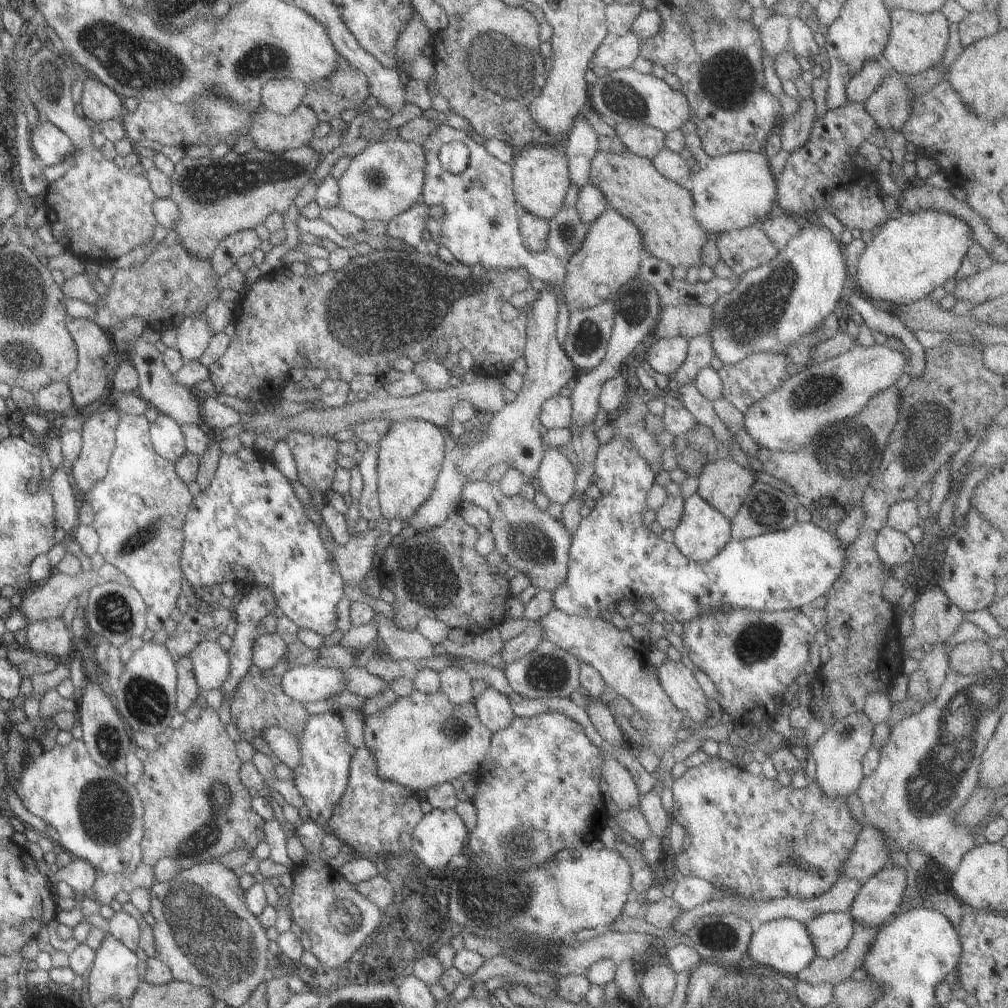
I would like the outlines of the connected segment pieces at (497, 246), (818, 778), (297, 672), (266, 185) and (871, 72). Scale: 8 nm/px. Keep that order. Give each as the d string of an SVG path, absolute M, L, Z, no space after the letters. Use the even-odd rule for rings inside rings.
M439 125L420 145L424 153L424 182L418 199L425 207L441 205L444 216L428 217L425 225L431 234L431 241L441 245L463 265L483 266L485 269L523 268L531 279L549 285L561 286L566 280L566 271L560 260L546 251L529 251L524 248L518 232L518 219L523 214L516 204L512 190L512 164L489 157L463 130L454 130ZM452 141L463 144L468 151L468 164L459 173L449 173L440 168L436 158L441 146Z
M862 711L850 713L833 722L809 748L814 759L814 781L826 797L842 797L854 792L862 780L860 763L871 748L872 724Z
M313 663L298 665L281 676L280 688L290 700L303 704L333 698L344 692L344 672Z
M308 145L288 149L283 153L267 153L254 147L245 154L237 154L231 149L217 159L208 156L191 159L184 156L174 165L173 174L168 176L168 198L176 204L179 212L178 220L171 229L181 238L181 245L188 253L208 260L225 235L244 229L254 229L262 224L269 214L283 214L292 205L297 192L312 180L318 163L318 157Z
M882 60L866 61L845 86L846 101L863 103L886 78L889 68Z

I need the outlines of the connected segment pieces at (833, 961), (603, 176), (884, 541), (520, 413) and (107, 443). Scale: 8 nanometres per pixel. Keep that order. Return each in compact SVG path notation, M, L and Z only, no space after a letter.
M856 924L854 928L851 939L841 953L829 959L814 957L813 961L795 976L796 981L811 985L827 982L835 986L848 979L854 970L862 966L865 954L881 926Z
M598 150L588 167L588 182L597 186L610 208L637 228L644 253L665 262L669 269L701 265L700 253L708 234L692 218L693 198L687 186L670 182L653 169L649 159L628 151L610 154Z
M882 527L875 536L873 551L884 566L909 565L912 562L913 544L904 533Z
M550 291L539 293L539 298L529 305L527 316L523 316L526 320L526 342L522 357L527 370L523 375L521 389L516 393L513 402L506 403L498 412L493 413L493 418L485 426L485 437L480 442L473 443L465 437L457 441L457 445L450 452L444 454L432 494L410 516L410 522L405 522L405 525L412 526L416 532L442 525L461 502L459 499L463 486L470 481L480 481L495 462L505 464L508 469L517 470L525 478L525 483L533 483L544 454L538 432L541 404L552 395L557 395L559 389L565 387L570 378L573 379L576 370L556 342L557 300Z
M103 404L84 420L83 428L78 433L80 452L69 470L75 490L79 493L85 493L105 475L119 418L120 414L113 406Z

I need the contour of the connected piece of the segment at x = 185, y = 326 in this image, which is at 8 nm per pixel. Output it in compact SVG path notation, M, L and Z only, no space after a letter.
M202 312L181 320L175 330L176 338L172 348L184 362L197 361L213 336L206 326Z

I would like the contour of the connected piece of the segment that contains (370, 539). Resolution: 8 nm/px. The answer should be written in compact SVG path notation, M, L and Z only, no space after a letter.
M323 524L319 529L325 549L332 554L336 570L345 585L359 585L371 567L375 542L381 531L372 524L366 532L351 535L343 545L333 542Z

